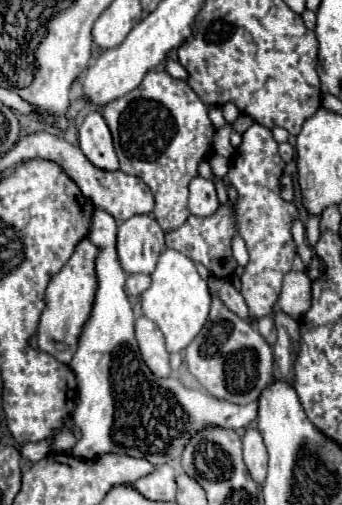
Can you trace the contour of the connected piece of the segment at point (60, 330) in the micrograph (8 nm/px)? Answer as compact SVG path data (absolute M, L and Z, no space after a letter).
M88 238L82 240L82 244L76 246L70 260L62 266L60 272L56 272L46 288L44 294L44 310L38 322L38 346L42 352L52 354L56 360L68 364L78 348L78 340L82 334L82 328L86 326L86 320L90 318L90 312L94 308L94 296L98 290L98 276L96 276L96 256L100 248L94 246Z

